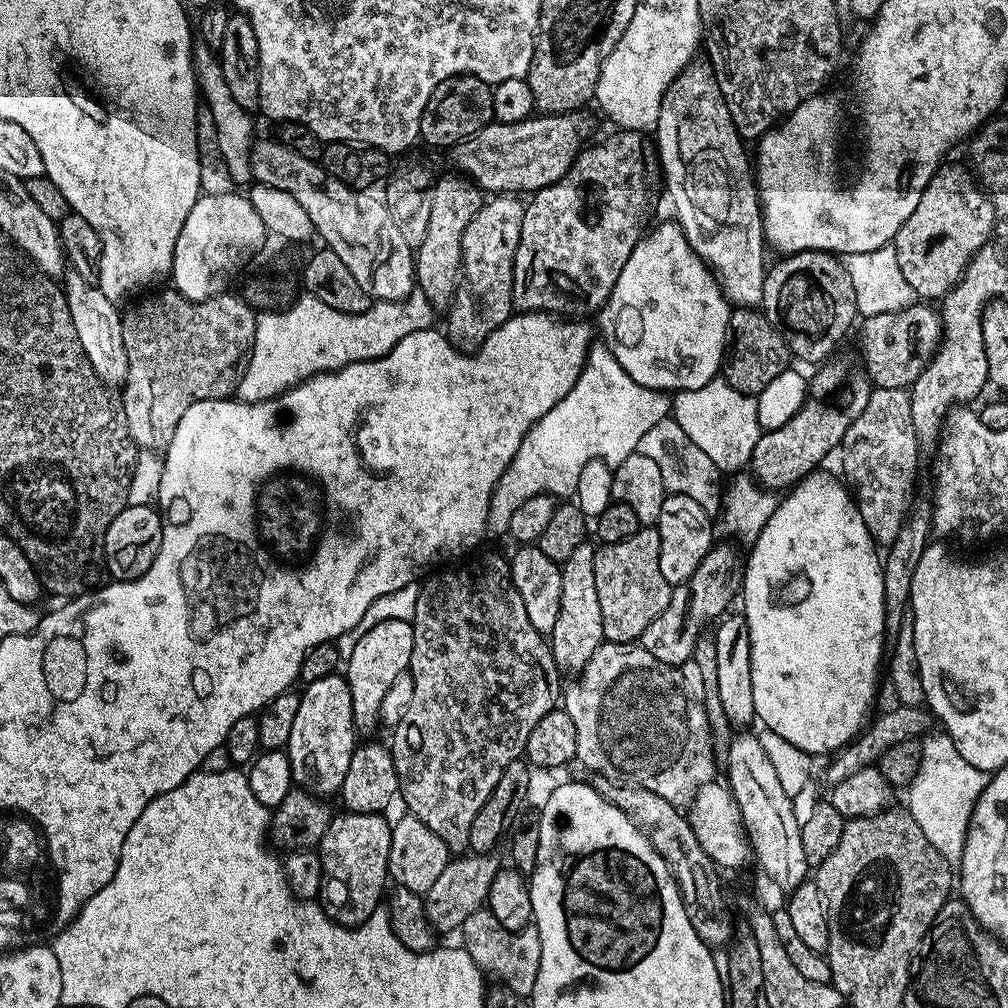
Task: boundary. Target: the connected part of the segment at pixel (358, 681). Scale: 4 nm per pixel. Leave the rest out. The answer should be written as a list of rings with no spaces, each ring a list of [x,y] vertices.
[[[406,620],[378,622],[374,630],[366,630],[366,634],[358,638],[358,646],[354,646],[354,654],[350,654],[346,662],[346,679],[350,686],[350,702],[354,706],[357,729],[377,727],[382,698],[386,698],[386,690],[394,686],[394,678],[408,671],[413,646],[412,625]]]

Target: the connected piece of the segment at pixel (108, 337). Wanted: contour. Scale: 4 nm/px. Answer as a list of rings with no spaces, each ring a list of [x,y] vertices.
[[[67,269],[62,282],[67,305],[70,306],[70,318],[74,321],[74,330],[78,333],[78,340],[82,343],[84,356],[91,368],[106,386],[115,388],[114,386],[123,385],[129,372],[129,359],[122,342],[122,314],[119,307],[100,294],[97,285],[86,283],[77,271]]]

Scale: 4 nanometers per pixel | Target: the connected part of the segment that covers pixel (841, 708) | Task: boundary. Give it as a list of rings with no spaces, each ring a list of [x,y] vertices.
[[[824,471],[811,472],[785,495],[789,495],[785,500],[783,497],[777,503],[774,514],[770,514],[770,522],[766,522],[762,534],[758,534],[756,543],[751,545],[749,552],[752,553],[747,553],[742,585],[742,601],[744,600],[742,615],[750,630],[750,682],[754,682],[756,720],[765,729],[778,734],[786,742],[792,743],[798,750],[808,753],[812,758],[824,756],[827,752],[836,754],[864,732],[870,720],[868,711],[876,700],[876,679],[880,676],[880,659],[884,660],[886,656],[886,650],[884,654],[884,640],[886,641],[884,570],[881,553],[870,530],[866,530],[866,522],[862,522],[862,514],[858,510],[853,493],[847,487],[844,489],[830,473]]]

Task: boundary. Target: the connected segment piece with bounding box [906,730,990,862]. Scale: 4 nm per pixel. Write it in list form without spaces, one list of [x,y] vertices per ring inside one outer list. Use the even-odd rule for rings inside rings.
[[[935,732],[923,737],[922,762],[918,766],[918,774],[914,774],[912,783],[906,789],[906,810],[914,822],[918,822],[922,834],[926,834],[930,846],[934,846],[934,850],[938,850],[945,861],[958,862],[964,854],[972,811],[982,790],[986,790],[990,776],[989,773],[978,770],[978,766],[970,766],[970,762],[958,754],[958,746],[954,746],[947,732]]]

